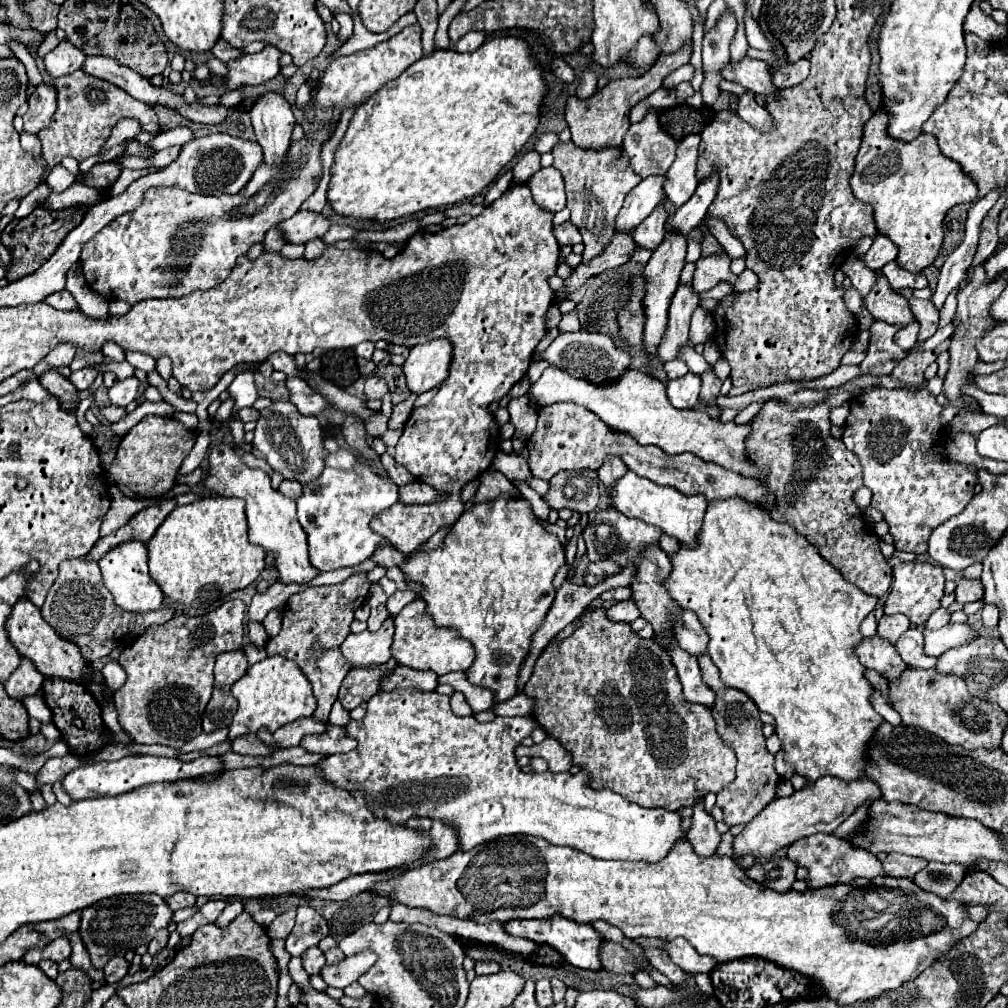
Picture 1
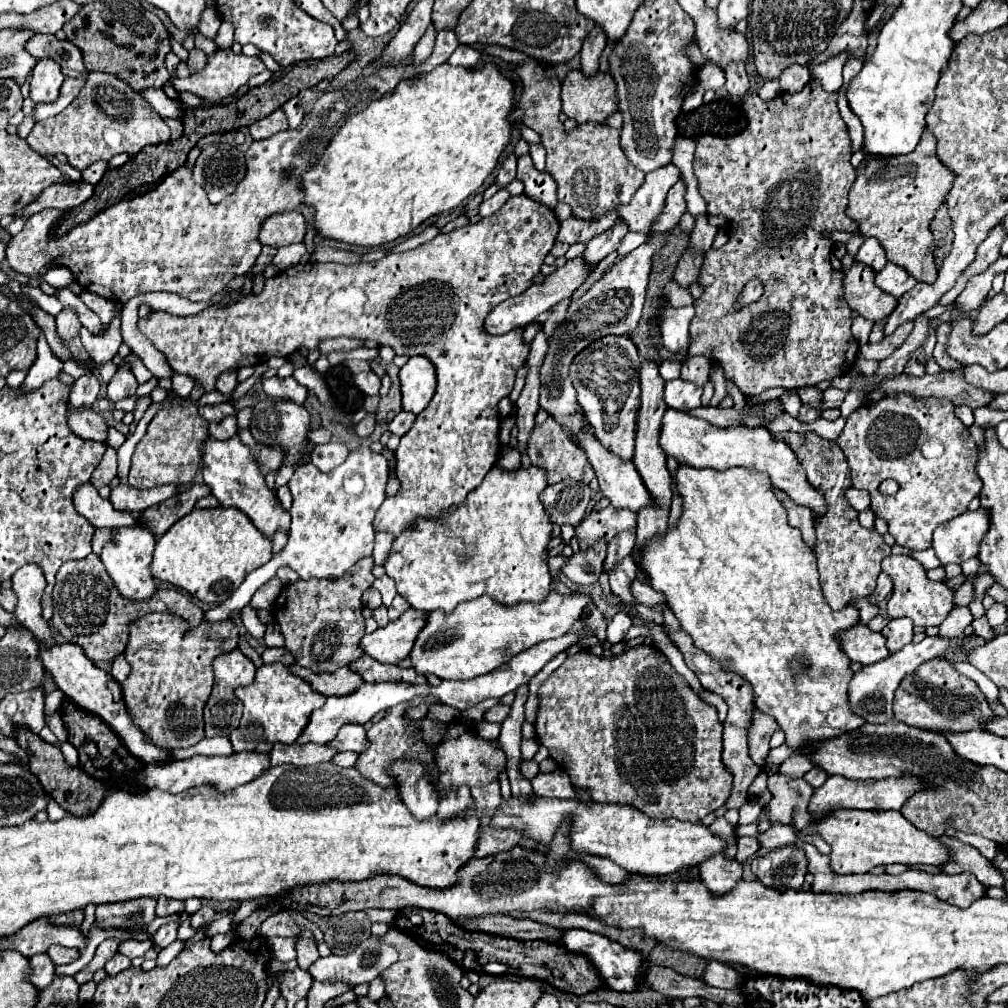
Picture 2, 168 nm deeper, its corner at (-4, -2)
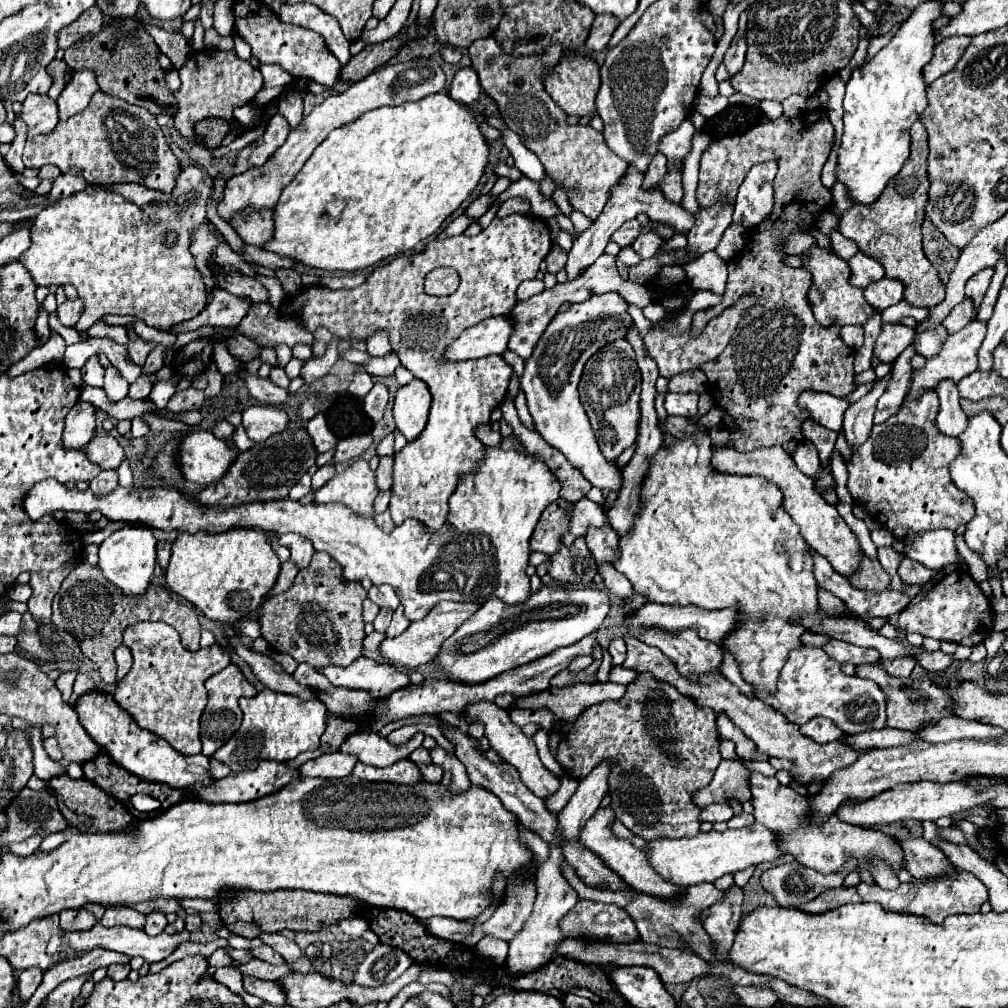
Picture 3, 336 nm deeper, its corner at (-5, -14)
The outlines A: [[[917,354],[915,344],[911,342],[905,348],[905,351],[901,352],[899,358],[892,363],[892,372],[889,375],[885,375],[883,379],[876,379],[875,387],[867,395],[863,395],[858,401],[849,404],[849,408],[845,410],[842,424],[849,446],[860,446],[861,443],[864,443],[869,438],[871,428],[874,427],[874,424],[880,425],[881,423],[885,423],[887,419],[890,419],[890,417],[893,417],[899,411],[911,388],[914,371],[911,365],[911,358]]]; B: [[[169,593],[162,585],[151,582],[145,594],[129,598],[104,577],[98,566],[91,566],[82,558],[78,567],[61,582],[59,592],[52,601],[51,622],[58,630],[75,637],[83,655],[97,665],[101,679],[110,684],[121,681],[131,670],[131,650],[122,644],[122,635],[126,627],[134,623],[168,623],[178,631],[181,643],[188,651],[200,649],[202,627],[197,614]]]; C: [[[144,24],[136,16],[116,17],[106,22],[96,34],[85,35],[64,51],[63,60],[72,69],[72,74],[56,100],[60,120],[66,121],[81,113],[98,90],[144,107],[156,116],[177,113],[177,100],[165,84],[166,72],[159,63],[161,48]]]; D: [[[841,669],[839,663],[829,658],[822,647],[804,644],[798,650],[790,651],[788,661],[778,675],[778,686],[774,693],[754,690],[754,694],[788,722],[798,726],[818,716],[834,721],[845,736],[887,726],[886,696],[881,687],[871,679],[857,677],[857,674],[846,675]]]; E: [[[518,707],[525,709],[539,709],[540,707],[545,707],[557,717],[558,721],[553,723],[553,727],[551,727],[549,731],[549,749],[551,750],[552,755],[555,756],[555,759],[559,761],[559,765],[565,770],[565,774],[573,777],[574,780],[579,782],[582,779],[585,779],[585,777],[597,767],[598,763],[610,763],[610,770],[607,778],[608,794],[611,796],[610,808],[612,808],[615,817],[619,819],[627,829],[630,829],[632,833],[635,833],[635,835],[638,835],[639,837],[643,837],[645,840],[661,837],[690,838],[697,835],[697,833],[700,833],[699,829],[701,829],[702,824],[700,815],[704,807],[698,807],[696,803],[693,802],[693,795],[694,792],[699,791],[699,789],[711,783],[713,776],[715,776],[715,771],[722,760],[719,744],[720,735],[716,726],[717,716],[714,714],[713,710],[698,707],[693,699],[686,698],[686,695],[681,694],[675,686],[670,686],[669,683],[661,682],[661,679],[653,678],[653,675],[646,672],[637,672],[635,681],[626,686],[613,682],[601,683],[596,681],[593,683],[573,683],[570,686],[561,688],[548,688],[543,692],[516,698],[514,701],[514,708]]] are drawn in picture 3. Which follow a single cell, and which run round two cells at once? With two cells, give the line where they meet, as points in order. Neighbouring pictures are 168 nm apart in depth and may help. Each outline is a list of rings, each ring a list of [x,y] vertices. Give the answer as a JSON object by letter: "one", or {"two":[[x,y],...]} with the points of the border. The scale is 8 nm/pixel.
{"A":{"two":[[890,374],[888,383],[876,402],[872,418],[873,424]]},"B":{"two":[[121,643],[113,651],[113,657],[117,665],[115,671],[116,681]]},"C":{"two":[[72,72],[89,69],[94,74],[99,89]]},"D":"one","E":{"two":[[626,686],[624,692],[618,698],[607,699],[586,706],[573,719],[558,720]]}}

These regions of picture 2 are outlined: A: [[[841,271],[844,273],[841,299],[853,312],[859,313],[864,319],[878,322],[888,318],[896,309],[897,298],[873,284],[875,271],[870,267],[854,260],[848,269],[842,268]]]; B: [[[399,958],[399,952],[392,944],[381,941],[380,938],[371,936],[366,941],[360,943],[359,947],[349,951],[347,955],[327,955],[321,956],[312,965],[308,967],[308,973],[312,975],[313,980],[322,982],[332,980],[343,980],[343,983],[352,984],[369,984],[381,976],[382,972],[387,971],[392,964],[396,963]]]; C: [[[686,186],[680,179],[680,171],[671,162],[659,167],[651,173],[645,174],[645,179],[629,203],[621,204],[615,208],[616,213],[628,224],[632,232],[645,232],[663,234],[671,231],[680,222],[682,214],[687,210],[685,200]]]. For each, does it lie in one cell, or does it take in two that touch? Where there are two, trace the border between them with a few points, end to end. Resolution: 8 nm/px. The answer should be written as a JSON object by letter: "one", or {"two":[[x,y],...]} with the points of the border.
{"A":"one","B":"one","C":{"two":[[679,178],[665,194],[661,211],[650,225],[649,232]]}}

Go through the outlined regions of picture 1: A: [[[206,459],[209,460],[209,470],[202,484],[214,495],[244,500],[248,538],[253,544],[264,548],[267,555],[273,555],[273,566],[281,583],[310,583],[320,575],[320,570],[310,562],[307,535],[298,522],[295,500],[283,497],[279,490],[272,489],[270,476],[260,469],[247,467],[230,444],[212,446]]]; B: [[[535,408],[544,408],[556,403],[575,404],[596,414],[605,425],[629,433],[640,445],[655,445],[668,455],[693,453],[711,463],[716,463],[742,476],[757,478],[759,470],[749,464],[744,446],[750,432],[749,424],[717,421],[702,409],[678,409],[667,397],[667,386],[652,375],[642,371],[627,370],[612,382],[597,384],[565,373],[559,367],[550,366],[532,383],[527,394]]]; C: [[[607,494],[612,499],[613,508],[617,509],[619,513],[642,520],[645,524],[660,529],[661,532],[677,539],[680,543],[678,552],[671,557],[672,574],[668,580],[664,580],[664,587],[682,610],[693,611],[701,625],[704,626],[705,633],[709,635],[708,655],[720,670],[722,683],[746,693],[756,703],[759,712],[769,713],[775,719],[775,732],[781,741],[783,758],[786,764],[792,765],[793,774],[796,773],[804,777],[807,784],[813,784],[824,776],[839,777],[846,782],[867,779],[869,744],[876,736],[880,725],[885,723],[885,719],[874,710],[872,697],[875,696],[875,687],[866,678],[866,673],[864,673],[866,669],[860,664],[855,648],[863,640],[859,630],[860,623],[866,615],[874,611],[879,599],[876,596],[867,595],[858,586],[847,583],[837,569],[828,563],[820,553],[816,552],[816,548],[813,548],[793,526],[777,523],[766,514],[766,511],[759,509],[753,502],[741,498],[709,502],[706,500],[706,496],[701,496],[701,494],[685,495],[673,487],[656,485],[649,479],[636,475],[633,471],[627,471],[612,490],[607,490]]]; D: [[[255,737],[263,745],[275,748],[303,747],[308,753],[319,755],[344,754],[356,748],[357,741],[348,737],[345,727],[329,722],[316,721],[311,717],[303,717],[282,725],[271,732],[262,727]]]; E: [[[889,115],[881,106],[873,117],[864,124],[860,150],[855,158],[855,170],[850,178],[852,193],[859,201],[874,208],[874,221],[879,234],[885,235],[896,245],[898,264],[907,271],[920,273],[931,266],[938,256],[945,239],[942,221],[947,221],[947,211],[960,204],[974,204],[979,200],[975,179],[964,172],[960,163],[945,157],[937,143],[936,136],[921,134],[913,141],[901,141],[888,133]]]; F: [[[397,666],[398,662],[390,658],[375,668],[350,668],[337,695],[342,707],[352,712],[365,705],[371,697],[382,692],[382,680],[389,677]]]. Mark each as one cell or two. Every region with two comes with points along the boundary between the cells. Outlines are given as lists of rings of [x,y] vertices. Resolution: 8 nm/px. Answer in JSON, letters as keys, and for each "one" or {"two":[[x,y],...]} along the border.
{"A":"one","B":"one","C":{"two":[[709,502],[704,513],[699,535],[696,538],[696,545],[691,547],[680,544]]},"D":{"two":[[327,722],[322,732],[306,734],[299,741],[299,745]]},"E":"one","F":"one"}

